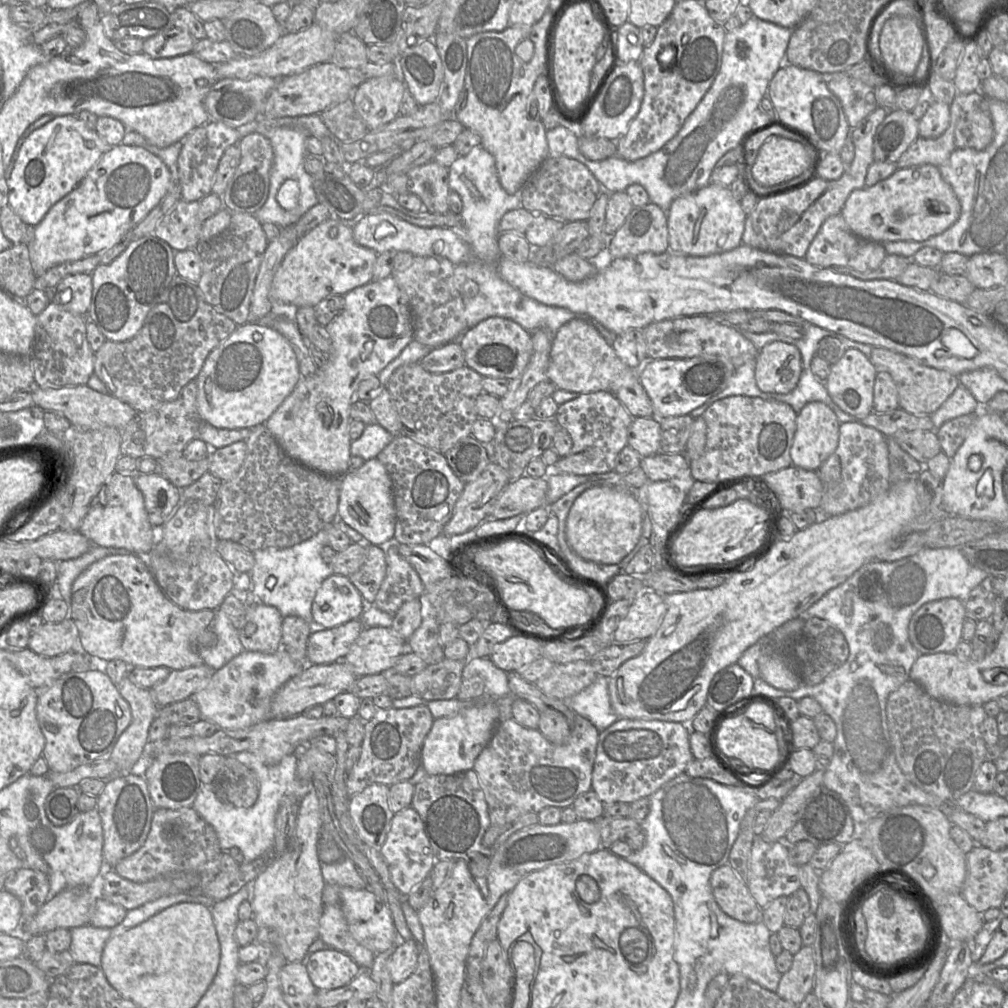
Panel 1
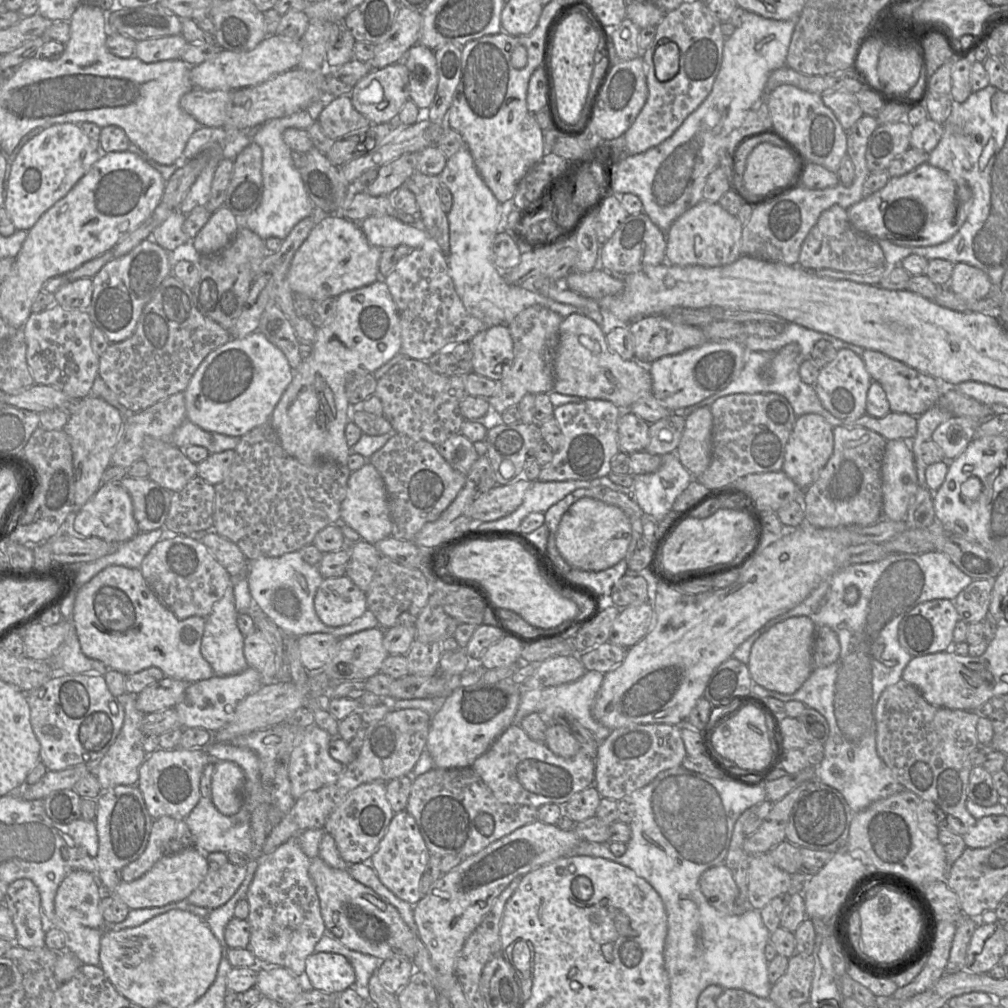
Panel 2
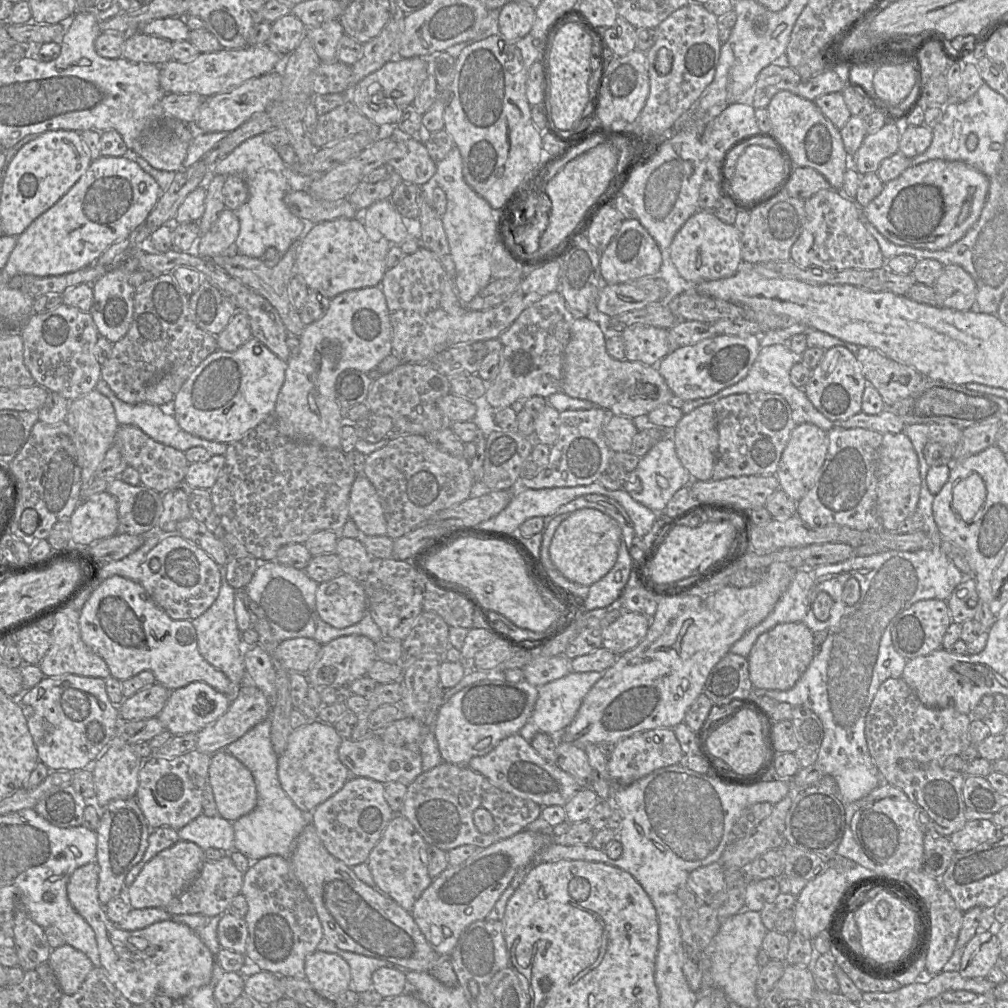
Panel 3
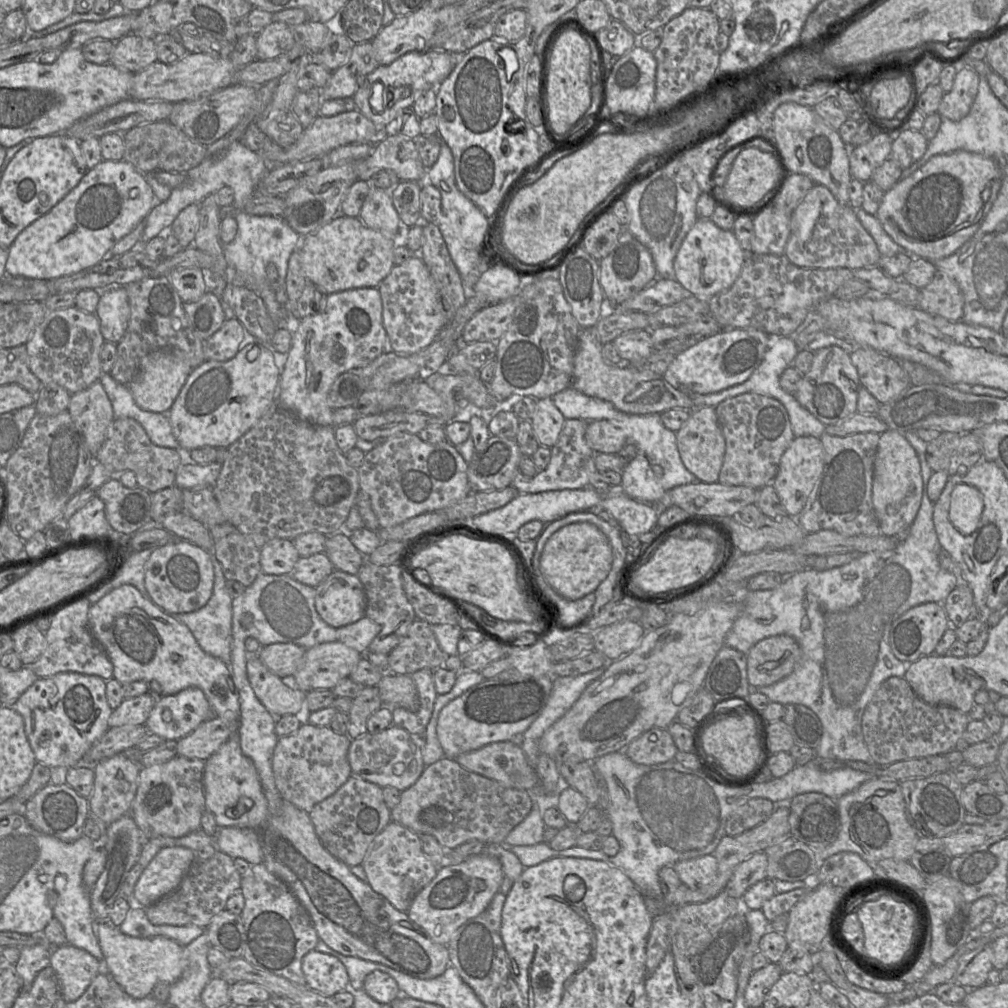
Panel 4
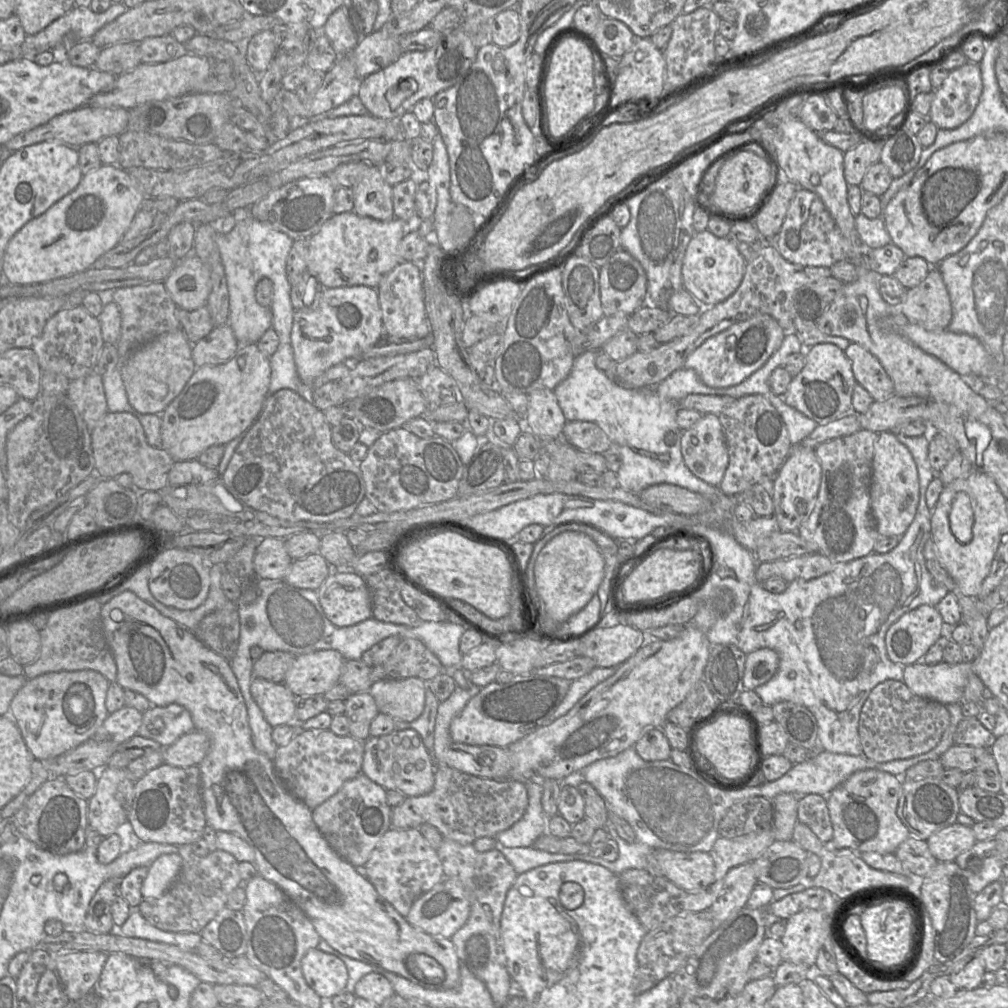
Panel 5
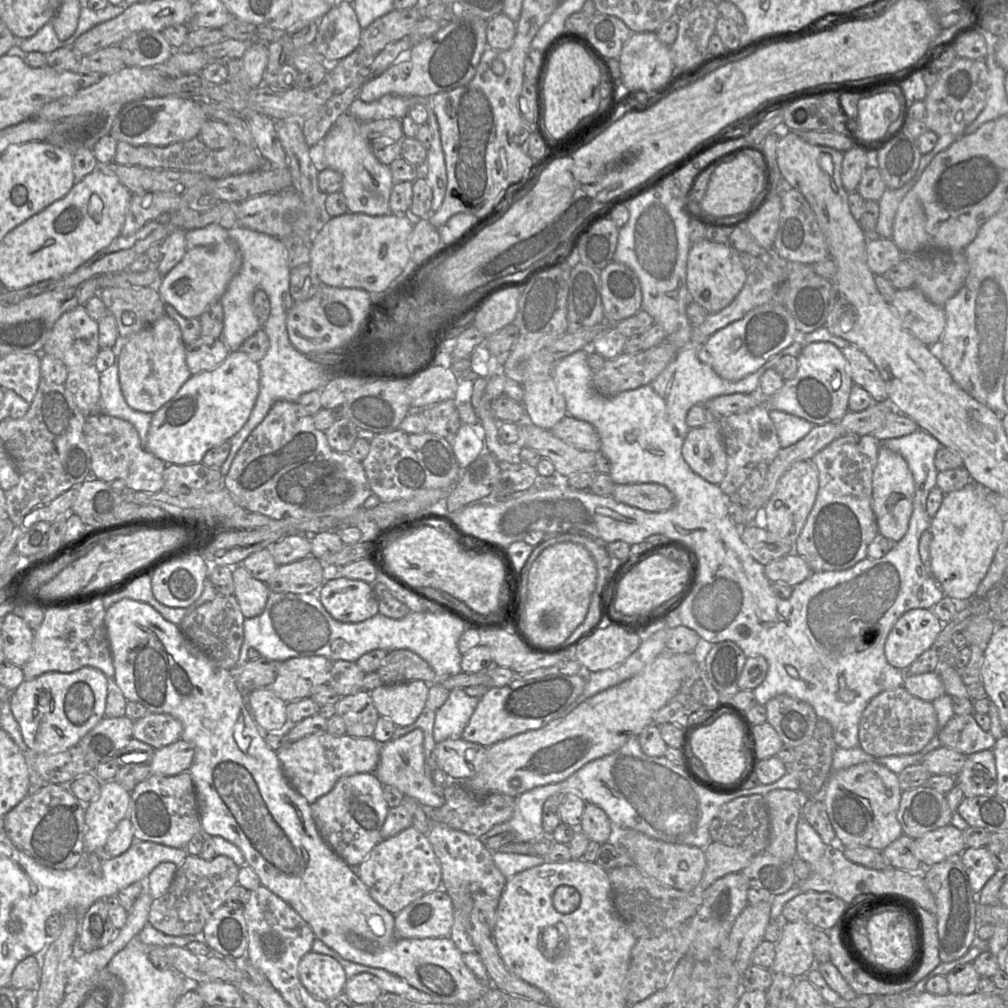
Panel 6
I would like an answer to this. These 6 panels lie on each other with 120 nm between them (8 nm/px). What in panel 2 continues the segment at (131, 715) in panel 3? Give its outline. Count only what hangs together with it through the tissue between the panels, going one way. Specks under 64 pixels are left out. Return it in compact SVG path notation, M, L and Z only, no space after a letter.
M164 677L136 696L136 707L143 714L173 708L183 697L188 685L182 680Z

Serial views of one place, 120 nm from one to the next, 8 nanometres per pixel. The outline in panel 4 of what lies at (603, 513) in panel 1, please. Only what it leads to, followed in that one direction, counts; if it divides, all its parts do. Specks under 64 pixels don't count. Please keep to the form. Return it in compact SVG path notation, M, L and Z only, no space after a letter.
M576 522L560 528L547 540L540 557L540 571L558 595L574 601L594 593L608 576L612 562L613 553L607 537L591 523Z

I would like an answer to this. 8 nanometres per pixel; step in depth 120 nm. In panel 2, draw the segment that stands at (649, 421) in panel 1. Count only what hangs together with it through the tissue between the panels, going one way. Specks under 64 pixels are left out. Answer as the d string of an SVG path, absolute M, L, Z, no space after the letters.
M628 410L618 419L618 445L620 452L628 455L645 451L649 444L649 425Z

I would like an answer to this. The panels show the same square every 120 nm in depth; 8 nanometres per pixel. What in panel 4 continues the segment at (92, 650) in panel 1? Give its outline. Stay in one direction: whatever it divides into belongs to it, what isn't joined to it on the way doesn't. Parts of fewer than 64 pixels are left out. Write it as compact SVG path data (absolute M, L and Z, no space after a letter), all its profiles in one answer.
M124 584L92 604L88 623L92 635L113 664L113 678L121 684L144 681L150 687L151 682L158 682L161 696L197 687L204 692L212 717L239 722L240 698L230 667L207 654L186 625L145 598L133 585Z

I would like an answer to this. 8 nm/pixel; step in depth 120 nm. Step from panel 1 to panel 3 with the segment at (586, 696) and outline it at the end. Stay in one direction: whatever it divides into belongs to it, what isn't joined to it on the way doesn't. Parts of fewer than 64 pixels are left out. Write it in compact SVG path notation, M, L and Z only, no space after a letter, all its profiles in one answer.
M573 672L539 687L534 710L519 734L528 742L539 732L557 736L574 719L584 697L604 672Z

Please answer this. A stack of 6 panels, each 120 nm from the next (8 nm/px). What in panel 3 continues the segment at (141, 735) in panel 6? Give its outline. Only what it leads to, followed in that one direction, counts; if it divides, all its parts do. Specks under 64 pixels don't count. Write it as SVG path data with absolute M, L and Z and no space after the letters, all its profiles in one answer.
M192 682L182 688L172 690L157 718L173 736L198 733L214 723L229 708L231 700L204 682Z

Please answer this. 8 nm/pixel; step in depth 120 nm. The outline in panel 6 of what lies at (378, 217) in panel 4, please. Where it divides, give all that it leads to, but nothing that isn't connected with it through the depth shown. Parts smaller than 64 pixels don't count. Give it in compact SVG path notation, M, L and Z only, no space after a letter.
M348 113L340 116L322 141L322 149L313 157L314 166L320 171L324 167L331 168L342 175L340 192L344 195L348 211L365 213L370 216L386 215L390 212L389 198L394 184L389 166L382 164L372 153L370 140L361 134L361 122Z

